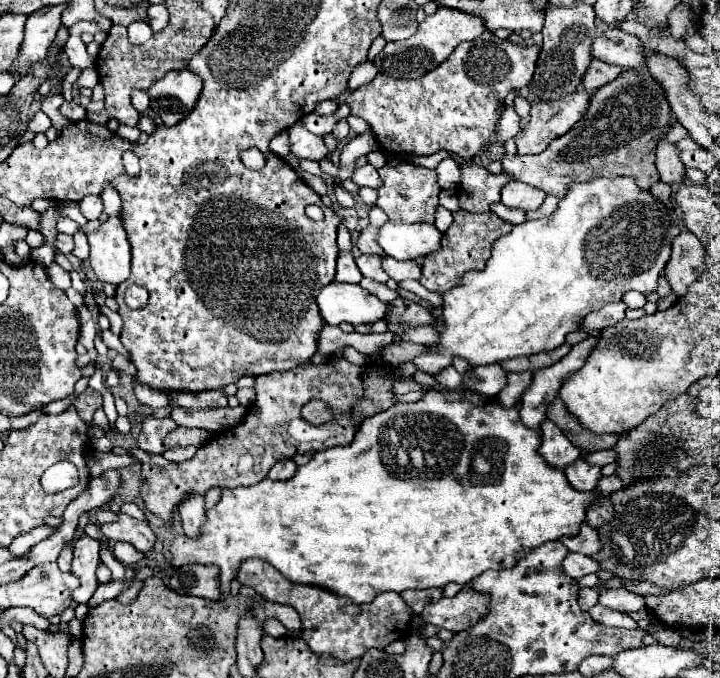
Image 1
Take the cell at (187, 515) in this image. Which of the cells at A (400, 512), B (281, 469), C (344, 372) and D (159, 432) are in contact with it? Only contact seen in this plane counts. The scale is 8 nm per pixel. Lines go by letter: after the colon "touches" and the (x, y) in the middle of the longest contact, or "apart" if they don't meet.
A: touches (198, 528)
B: apart
C: touches (187, 495)
D: apart

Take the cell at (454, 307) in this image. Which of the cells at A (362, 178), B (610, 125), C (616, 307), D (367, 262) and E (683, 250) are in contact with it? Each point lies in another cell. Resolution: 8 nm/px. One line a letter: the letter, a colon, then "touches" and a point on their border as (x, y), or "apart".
A: apart
B: touches (605, 176)
C: touches (596, 310)
D: apart
E: touches (670, 254)

